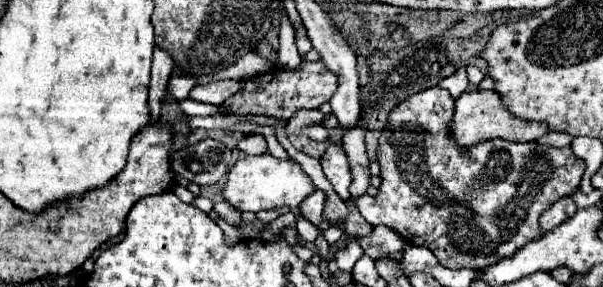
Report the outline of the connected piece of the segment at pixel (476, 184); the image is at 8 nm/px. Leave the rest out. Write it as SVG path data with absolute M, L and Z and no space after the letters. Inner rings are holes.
M434 86L434 88L428 88L428 90L422 90L406 100L402 100L400 104L396 104L392 108L392 112L388 114L388 120L386 120L386 128L382 130L382 136L378 140L378 164L382 168L380 172L380 178L382 178L382 186L380 186L380 194L376 198L372 196L362 196L362 198L356 198L354 204L356 208L360 210L360 214L366 218L366 222L370 222L372 226L378 226L378 224L384 224L388 228L392 228L394 232L402 234L404 240L408 244L414 244L414 246L426 246L428 250L432 250L436 254L436 258L450 270L458 270L458 268L486 268L490 264L498 264L500 260L504 258L510 258L514 256L516 250L520 250L522 246L526 246L528 242L532 240L538 240L542 238L542 228L540 228L540 216L546 208L550 208L550 204L554 204L556 200L560 200L562 196L568 196L572 192L578 190L578 184L580 184L580 178L586 170L586 162L578 156L574 156L572 148L570 146L564 146L564 148L554 148L554 146L544 146L544 144L538 144L538 142L506 142L502 138L496 138L496 140L486 140L486 142L478 142L476 146L472 148L460 148L452 134L450 134L450 120L454 116L454 98L442 90L440 86Z

